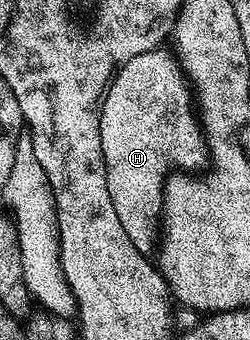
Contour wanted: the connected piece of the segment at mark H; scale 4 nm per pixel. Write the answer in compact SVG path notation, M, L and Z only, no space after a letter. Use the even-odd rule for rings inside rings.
M159 46L144 54L136 54L136 58L124 62L110 81L110 87L106 89L98 110L100 150L104 150L108 198L112 198L112 206L116 209L116 218L120 218L120 226L124 226L128 238L132 238L132 246L136 246L136 250L140 250L140 254L145 256L150 256L160 244L168 177L177 172L190 174L193 173L193 168L202 168L205 164L207 167L208 164L206 133L202 131L191 85L186 73L182 71L177 55L167 48Z

